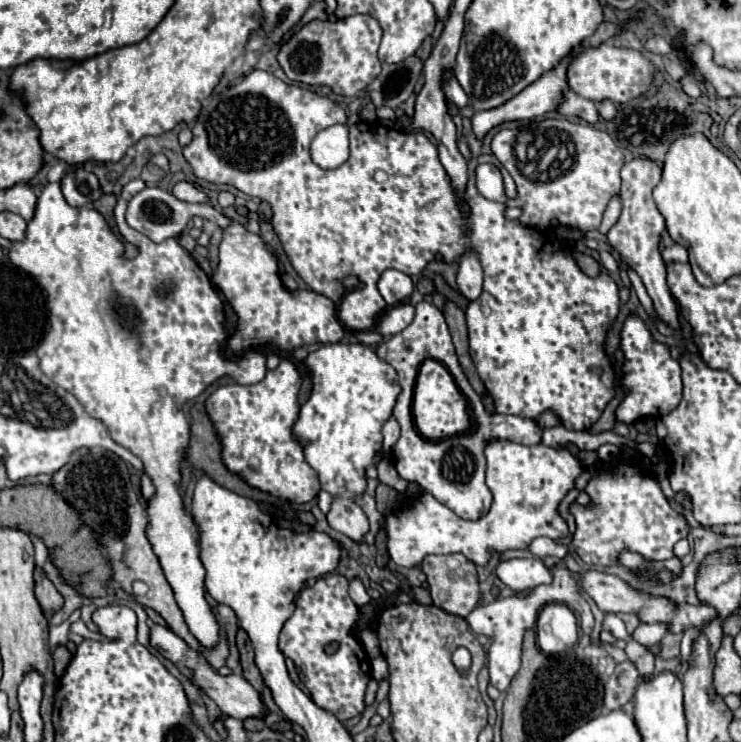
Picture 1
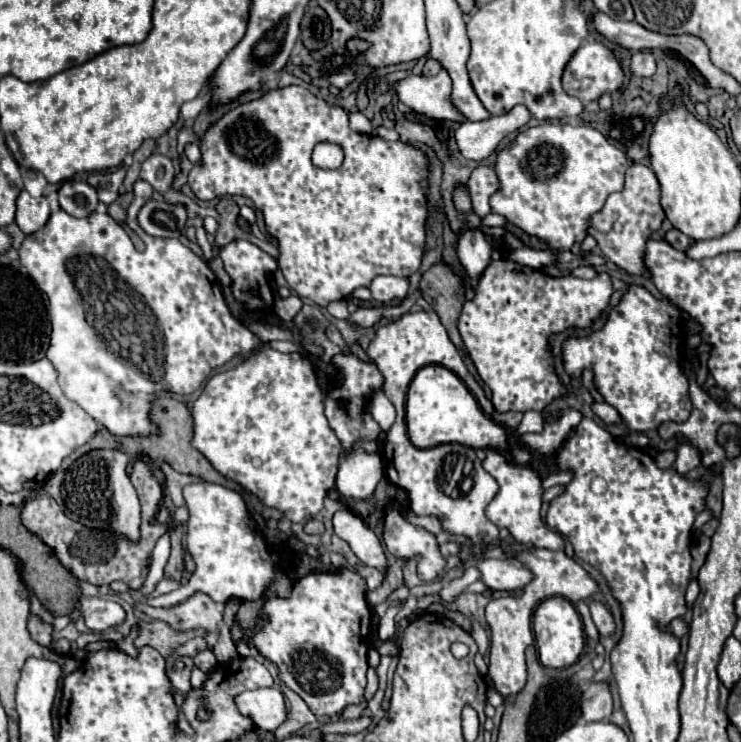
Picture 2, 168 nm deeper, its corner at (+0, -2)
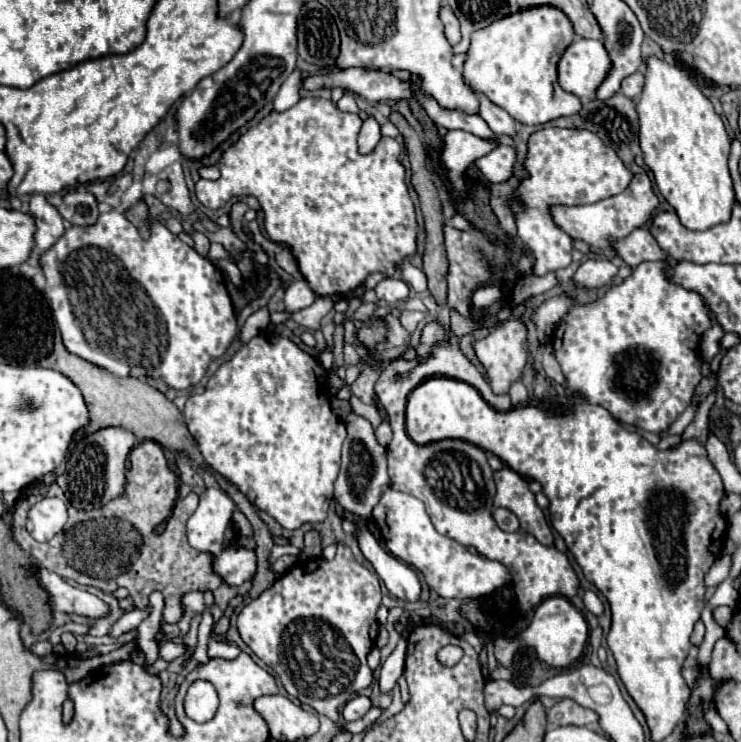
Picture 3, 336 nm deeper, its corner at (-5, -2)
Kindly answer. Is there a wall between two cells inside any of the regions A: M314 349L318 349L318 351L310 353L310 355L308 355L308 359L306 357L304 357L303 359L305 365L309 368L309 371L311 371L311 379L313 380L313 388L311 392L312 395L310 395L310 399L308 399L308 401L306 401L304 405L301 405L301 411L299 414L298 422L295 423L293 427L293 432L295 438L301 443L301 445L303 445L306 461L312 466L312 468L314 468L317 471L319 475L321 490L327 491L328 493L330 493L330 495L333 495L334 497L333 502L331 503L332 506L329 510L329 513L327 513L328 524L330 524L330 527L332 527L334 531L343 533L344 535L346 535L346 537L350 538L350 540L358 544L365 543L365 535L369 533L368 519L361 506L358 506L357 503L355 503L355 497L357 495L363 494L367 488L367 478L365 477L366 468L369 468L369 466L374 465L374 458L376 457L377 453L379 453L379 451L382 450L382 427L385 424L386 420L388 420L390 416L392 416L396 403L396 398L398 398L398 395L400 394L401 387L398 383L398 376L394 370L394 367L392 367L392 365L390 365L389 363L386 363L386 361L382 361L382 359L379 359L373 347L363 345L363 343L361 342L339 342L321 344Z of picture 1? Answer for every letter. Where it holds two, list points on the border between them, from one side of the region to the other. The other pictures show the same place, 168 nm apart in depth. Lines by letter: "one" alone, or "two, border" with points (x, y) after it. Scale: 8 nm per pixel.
A: one

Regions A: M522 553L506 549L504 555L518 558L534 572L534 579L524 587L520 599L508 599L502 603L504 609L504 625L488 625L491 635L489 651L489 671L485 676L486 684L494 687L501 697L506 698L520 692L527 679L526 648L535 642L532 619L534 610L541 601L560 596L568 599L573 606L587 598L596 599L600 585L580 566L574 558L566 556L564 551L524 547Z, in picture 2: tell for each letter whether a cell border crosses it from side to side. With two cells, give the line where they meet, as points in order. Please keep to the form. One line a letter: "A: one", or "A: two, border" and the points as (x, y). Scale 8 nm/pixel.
A: one

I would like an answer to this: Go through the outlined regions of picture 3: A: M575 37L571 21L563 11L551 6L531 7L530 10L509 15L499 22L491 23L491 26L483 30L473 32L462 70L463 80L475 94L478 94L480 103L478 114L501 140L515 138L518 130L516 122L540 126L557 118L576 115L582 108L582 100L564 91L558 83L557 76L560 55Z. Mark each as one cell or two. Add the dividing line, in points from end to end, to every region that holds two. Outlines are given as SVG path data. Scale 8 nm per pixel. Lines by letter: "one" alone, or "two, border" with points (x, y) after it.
A: two, border (478, 94), (484, 94), (492, 102), (501, 106), (516, 121)

